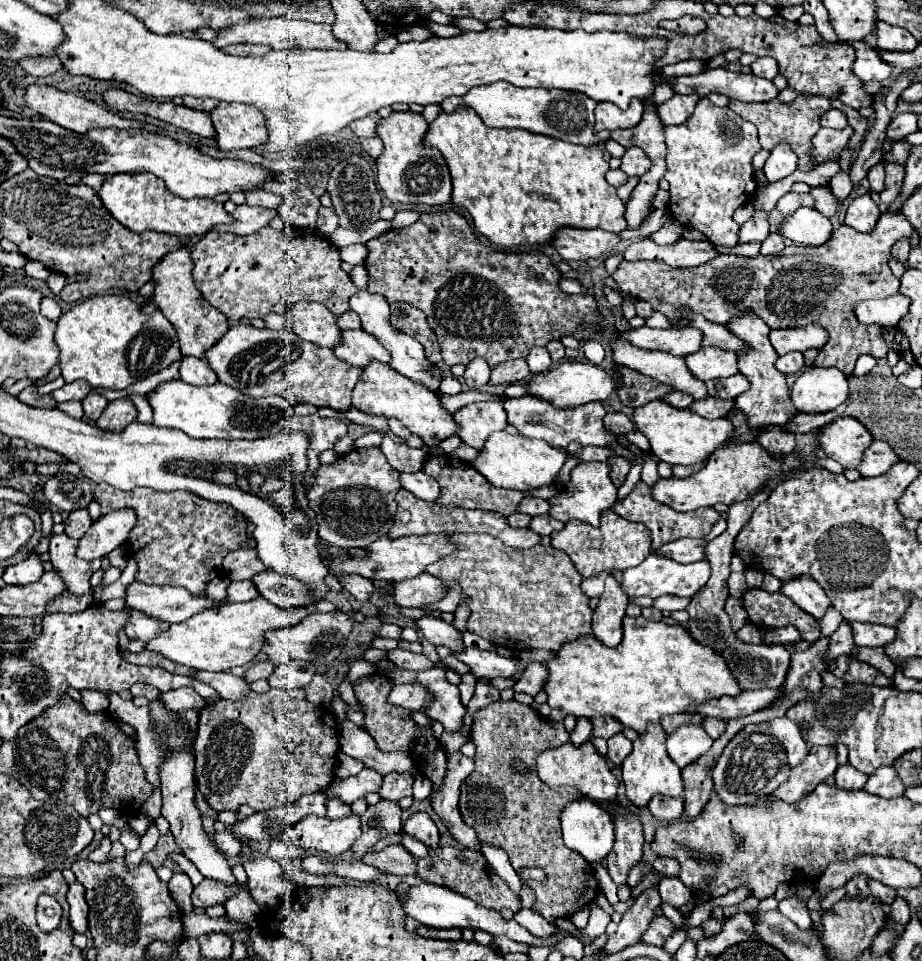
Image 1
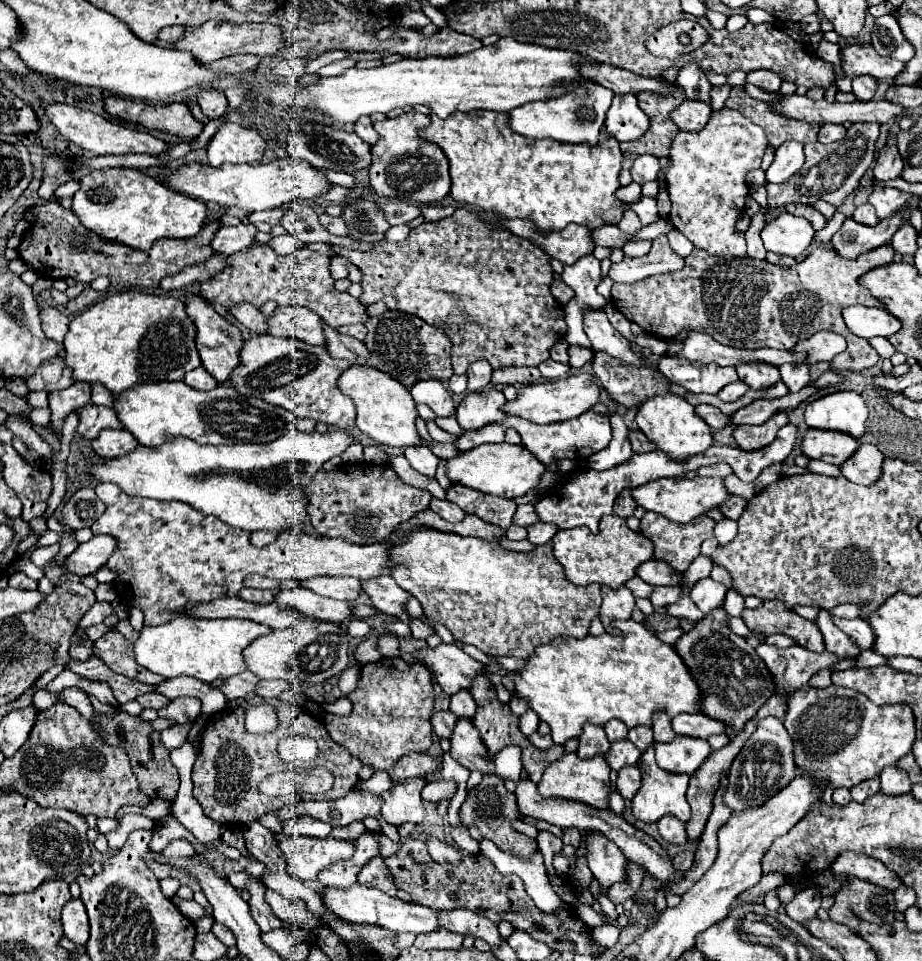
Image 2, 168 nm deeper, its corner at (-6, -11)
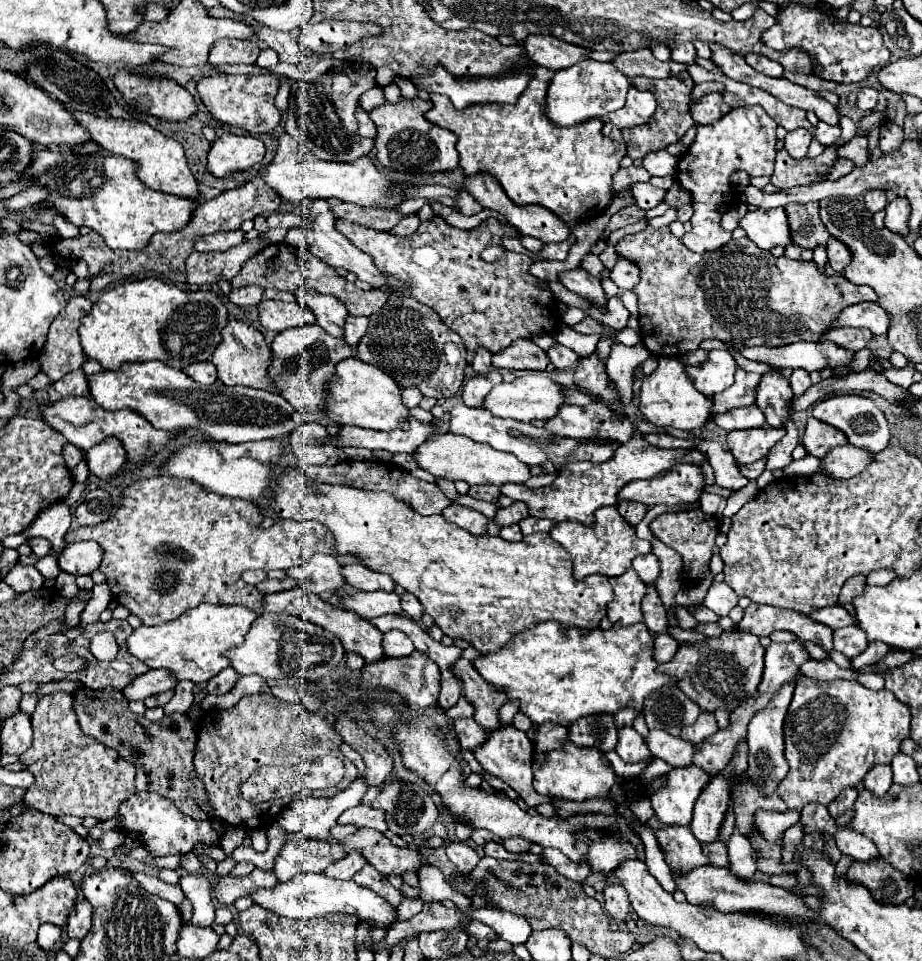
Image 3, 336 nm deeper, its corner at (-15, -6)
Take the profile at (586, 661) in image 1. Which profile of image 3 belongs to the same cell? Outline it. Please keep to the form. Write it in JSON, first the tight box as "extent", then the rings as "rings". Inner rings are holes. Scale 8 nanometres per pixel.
{"extent":[473,622,675,726],"rings":[[[539,622],[537,626],[515,634],[501,650],[475,658],[473,666],[485,682],[495,686],[495,690],[505,692],[507,698],[519,700],[519,710],[535,724],[557,722],[567,726],[567,722],[573,722],[575,718],[599,712],[615,714],[619,708],[627,706],[641,712],[647,694],[659,690],[659,686],[675,684],[671,676],[657,672],[657,662],[653,660],[653,636],[649,634],[645,622],[617,628],[613,626],[609,630],[595,628],[591,634],[579,634],[575,628],[561,634],[557,622]]]}

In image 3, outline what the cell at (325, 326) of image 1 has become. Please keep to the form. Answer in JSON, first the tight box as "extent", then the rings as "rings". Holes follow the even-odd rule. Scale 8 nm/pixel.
{"extent":[257,300,315,334],"rings":[[[261,300],[257,306],[257,314],[259,314],[259,324],[275,334],[301,324],[315,324],[313,314],[305,306],[299,306],[299,302]]]}

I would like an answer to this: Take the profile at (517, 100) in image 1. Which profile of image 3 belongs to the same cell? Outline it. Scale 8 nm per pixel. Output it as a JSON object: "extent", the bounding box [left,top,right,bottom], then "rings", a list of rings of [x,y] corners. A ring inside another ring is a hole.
{"extent":[545,58,629,126],"rings":[[[591,58],[577,62],[569,68],[555,72],[545,100],[547,118],[559,126],[581,124],[589,118],[605,118],[609,112],[615,112],[625,106],[629,86],[629,78],[611,62],[595,62]]]}

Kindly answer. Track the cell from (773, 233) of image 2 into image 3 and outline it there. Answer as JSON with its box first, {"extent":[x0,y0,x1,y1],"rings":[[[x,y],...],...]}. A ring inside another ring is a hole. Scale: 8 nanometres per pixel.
{"extent":[739,208,789,250],"rings":[[[783,208],[773,210],[749,210],[741,220],[739,228],[745,230],[745,236],[761,250],[771,250],[773,246],[789,246],[787,238],[787,214]]]}

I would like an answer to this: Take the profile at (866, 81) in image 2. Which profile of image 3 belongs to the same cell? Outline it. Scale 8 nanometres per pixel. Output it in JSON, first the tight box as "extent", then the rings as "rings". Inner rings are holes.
{"extent":[857,88,877,110],"rings":[[[861,88],[857,96],[857,106],[859,110],[873,110],[877,104],[877,90],[873,88]]]}

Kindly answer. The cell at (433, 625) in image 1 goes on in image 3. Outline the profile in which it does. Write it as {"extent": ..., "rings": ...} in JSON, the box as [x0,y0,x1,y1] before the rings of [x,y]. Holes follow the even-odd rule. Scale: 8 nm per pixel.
{"extent":[401,592,423,620],"rings":[[[403,592],[403,594],[401,594],[401,608],[403,608],[403,612],[405,612],[407,616],[411,616],[413,620],[419,620],[419,616],[421,616],[421,612],[423,612],[423,606],[419,604],[419,600],[417,600],[413,594],[409,594],[409,592]]]}

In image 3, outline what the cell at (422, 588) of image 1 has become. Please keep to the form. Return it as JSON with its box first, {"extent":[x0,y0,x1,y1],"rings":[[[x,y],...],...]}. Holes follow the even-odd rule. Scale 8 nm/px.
{"extent":[341,564,395,592],"rings":[[[345,564],[341,568],[341,576],[345,578],[345,582],[357,590],[363,592],[375,592],[375,590],[395,590],[395,582],[391,582],[391,578],[387,578],[385,574],[367,570],[363,564]]]}

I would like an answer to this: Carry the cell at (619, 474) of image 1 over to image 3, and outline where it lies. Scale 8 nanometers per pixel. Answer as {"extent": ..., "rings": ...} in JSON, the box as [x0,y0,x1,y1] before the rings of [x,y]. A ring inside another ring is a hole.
{"extent":[617,500,647,526],"rings":[[[627,500],[619,502],[617,508],[619,508],[619,514],[621,514],[631,526],[637,526],[637,524],[643,520],[645,512],[647,512],[647,506],[643,506],[643,504],[639,504],[639,502],[627,502]]]}

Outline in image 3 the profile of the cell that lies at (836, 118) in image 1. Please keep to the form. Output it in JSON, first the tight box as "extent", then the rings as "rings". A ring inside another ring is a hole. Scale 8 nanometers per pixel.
{"extent":[815,122,841,146],"rings":[[[819,122],[815,126],[815,140],[819,140],[823,146],[831,146],[835,144],[835,140],[841,136],[841,128],[839,126],[831,126],[825,122]]]}

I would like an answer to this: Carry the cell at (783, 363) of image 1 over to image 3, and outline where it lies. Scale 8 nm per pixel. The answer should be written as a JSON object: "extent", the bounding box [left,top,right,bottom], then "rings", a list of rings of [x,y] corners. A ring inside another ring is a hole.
{"extent":[789,370,811,396],"rings":[[[793,370],[793,374],[791,374],[789,382],[791,382],[791,388],[793,388],[793,392],[795,392],[797,396],[805,394],[805,392],[807,392],[807,388],[811,386],[809,372],[805,372],[805,370]]]}

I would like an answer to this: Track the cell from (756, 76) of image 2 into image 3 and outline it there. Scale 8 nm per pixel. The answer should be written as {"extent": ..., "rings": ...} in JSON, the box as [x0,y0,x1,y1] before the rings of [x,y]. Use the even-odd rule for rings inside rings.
{"extent":[745,54,783,78],"rings":[[[747,54],[745,60],[747,60],[747,64],[749,64],[751,68],[755,68],[757,72],[761,72],[761,74],[765,74],[765,76],[771,76],[771,78],[779,78],[779,76],[783,76],[783,68],[781,68],[775,60],[769,60],[767,56]]]}

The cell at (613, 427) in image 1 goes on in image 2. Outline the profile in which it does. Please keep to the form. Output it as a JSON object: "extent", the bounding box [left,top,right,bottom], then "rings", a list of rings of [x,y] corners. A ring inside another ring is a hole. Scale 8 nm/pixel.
{"extent":[628,429,656,453],"rings":[[[630,429],[630,431],[628,431],[628,441],[630,441],[634,453],[648,453],[648,451],[654,451],[654,449],[656,449],[656,447],[646,439],[646,435],[642,435],[642,431],[638,431],[638,429]]]}

